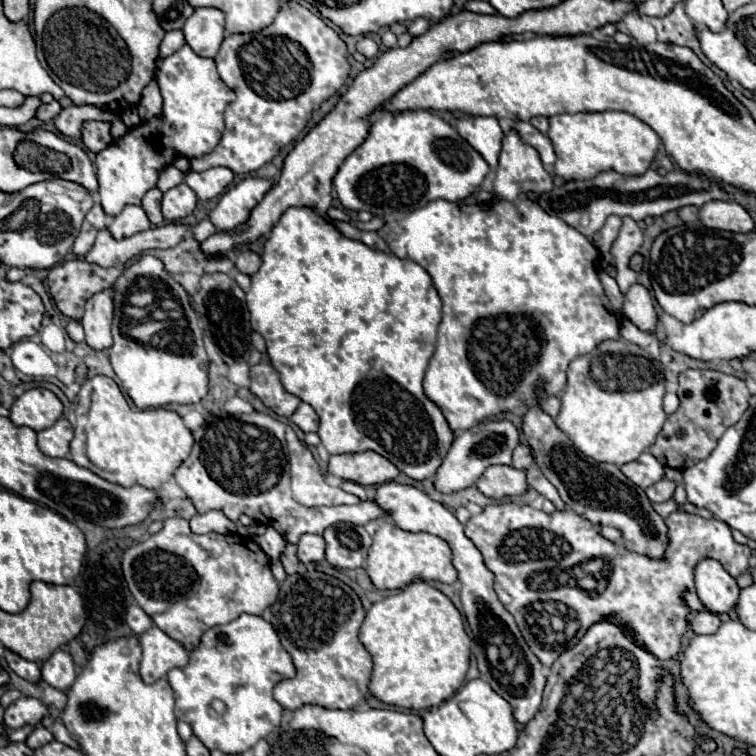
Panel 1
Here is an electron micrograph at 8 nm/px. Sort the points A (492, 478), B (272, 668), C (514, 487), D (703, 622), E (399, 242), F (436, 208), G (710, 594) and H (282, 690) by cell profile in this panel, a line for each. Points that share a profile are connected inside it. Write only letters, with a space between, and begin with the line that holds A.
A C
B
D
E F
G
H

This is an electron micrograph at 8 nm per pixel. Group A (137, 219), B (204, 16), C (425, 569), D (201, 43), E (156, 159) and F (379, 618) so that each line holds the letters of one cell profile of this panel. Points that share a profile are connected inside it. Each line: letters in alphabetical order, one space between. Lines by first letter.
A
B D
C
E
F

